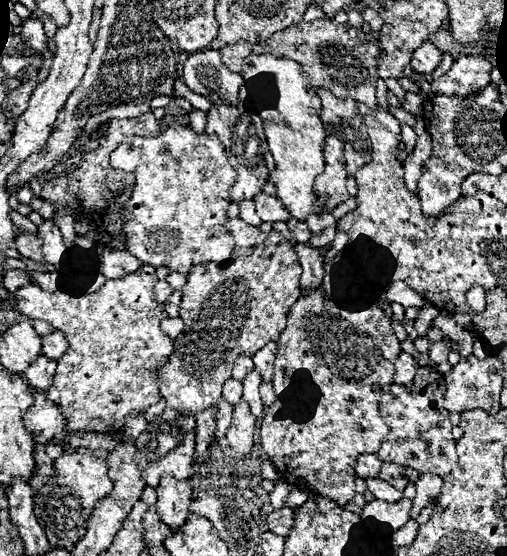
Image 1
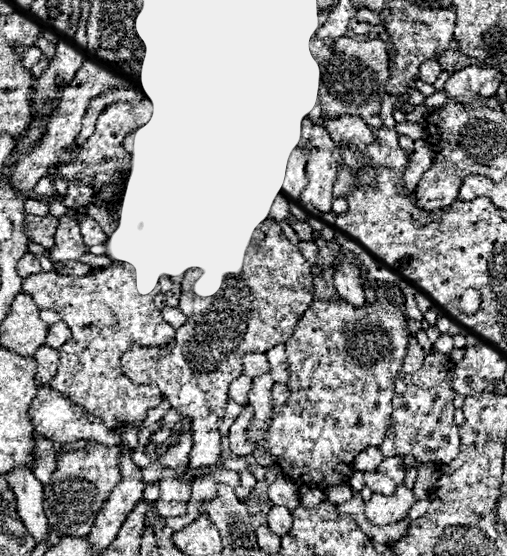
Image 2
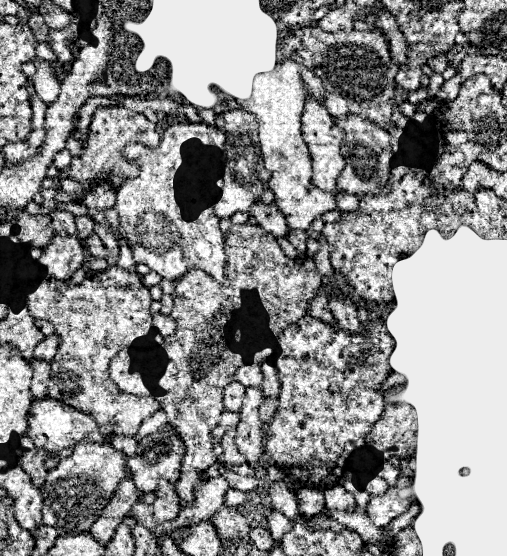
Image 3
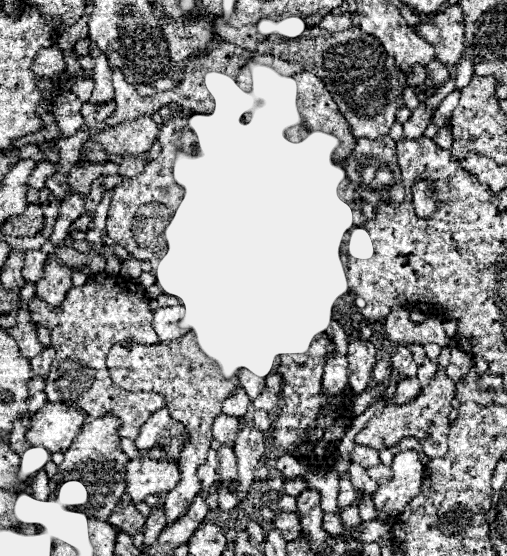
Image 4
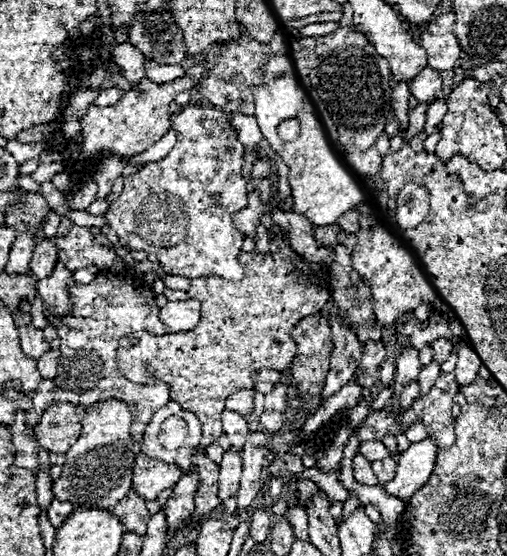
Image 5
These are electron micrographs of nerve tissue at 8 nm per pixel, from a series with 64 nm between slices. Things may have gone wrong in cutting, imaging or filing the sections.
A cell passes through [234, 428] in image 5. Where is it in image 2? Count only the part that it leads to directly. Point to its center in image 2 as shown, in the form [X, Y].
[233, 411]

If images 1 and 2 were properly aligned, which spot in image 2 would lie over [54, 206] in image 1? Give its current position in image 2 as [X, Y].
[69, 197]

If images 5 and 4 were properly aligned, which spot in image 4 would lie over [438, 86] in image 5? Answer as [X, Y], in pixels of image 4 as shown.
[447, 81]

